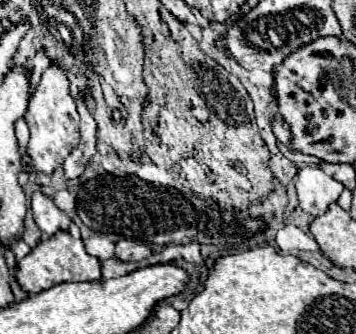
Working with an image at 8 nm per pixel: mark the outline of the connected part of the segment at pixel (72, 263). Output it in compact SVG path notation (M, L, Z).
M68 231L56 233L46 241L40 241L36 249L32 249L24 259L18 261L16 269L16 281L26 293L40 293L48 287L76 281L76 283L94 283L100 281L100 261L84 251L82 239L74 239Z

